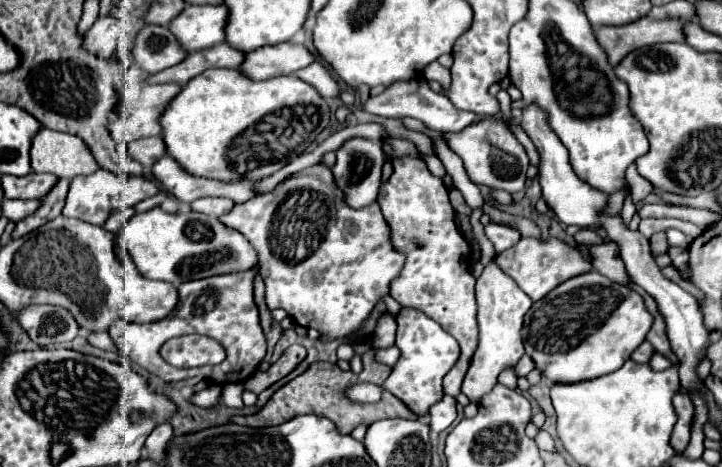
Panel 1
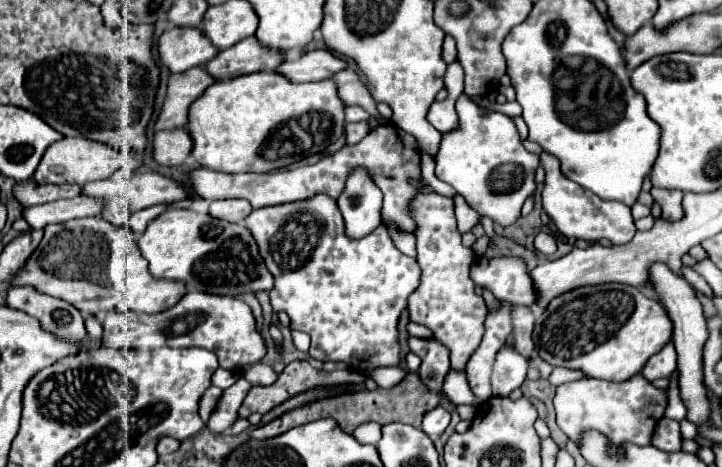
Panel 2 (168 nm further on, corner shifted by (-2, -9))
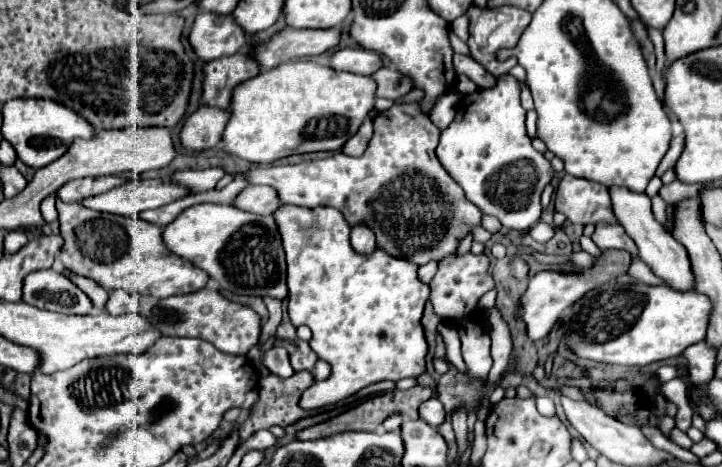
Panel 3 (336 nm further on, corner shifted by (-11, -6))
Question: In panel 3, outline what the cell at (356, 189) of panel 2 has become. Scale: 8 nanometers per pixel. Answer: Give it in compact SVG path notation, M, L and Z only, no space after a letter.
M354 226L350 238L352 238L352 248L354 248L358 254L368 256L368 254L372 254L374 248L376 248L374 234L372 234L370 228L366 228L366 226L360 226L360 228Z

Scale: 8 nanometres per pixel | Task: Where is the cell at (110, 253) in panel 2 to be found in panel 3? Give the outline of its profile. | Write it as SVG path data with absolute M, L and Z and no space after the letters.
M58 200L56 208L60 214L62 238L66 240L60 262L72 274L92 278L108 290L124 288L132 294L150 294L156 298L198 292L210 280L208 274L200 272L192 262L180 260L180 256L172 256L172 252L164 248L162 228L156 224L148 224L140 218L96 212L84 208L80 202Z

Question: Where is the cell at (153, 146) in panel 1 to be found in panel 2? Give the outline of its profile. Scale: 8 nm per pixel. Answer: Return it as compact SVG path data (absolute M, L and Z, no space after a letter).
M171 129L171 131L157 131L153 135L153 159L159 165L175 167L181 165L191 153L191 139L187 129Z

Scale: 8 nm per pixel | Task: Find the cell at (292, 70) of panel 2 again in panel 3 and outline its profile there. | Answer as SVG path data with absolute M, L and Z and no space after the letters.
M344 48L338 50L332 60L330 66L336 70L346 70L352 74L362 74L362 76L372 76L372 72L380 70L384 66L382 56L372 52L372 50L364 50L364 48Z

